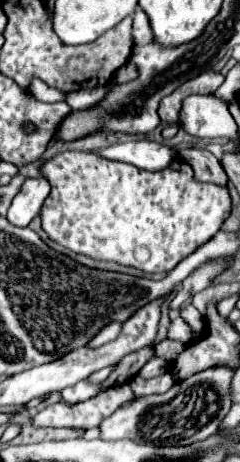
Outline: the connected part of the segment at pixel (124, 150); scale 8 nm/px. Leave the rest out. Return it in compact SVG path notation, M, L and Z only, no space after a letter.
M147 139L115 143L103 149L93 149L93 153L105 159L111 159L111 161L123 161L123 163L137 165L139 169L145 169L145 171L165 169L175 155L173 149L161 143L155 143L155 141L147 141Z

